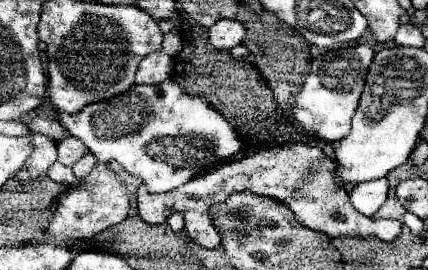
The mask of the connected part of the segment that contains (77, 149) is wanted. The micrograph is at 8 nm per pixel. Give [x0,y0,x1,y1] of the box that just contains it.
[57,138,89,166]

